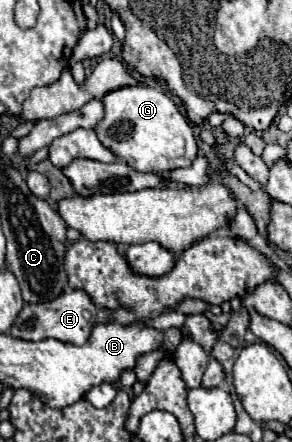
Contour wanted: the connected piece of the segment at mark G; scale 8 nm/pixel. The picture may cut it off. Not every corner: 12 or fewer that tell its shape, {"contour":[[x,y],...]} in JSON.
{"contour":[[160,88],[102,98],[98,140],[138,172],[196,158],[196,138]]}

